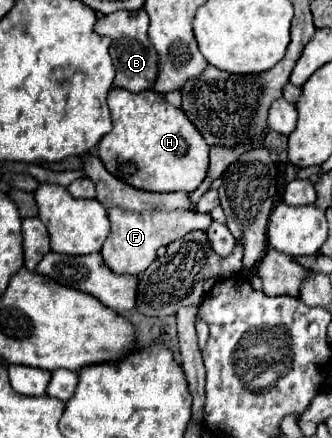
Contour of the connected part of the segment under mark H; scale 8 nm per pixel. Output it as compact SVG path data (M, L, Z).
M111 88L107 104L113 116L113 130L101 138L97 144L97 154L115 178L133 188L149 192L193 192L203 182L209 168L209 146L181 108L169 104L165 96L155 90L135 94L127 92L125 88Z

